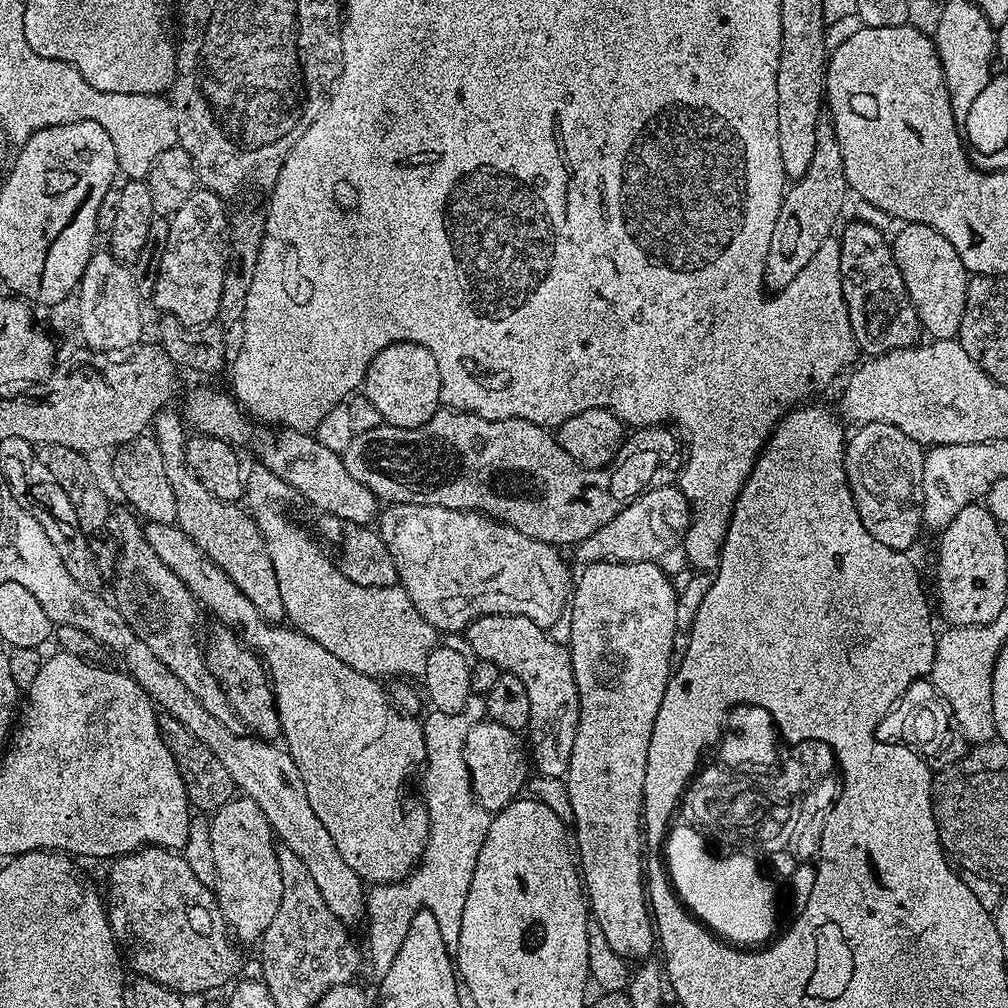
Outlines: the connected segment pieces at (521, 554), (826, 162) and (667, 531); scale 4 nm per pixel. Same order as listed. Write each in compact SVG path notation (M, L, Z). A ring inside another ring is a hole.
M392 502L392 505L389 508L381 507L378 512L378 531L381 538L384 540L384 545L388 547L390 550L390 554L392 557L396 559L396 575L397 581L399 585L404 590L404 593L407 594L407 597L410 598L412 603L415 606L415 609L418 610L420 614L424 618L426 618L426 622L430 622L432 627L439 630L441 633L444 632L456 632L459 630L467 629L468 625L472 623L473 620L478 616L521 616L522 618L530 618L530 622L534 622L539 626L539 628L543 628L545 630L551 629L551 624L555 622L556 619L559 618L560 615L565 615L566 609L570 604L570 576L568 580L568 568L564 565L563 560L560 558L559 554L556 552L557 549L553 547L551 544L547 544L546 542L542 542L541 540L535 540L534 538L530 538L526 534L522 534L518 530L514 530L510 525L503 524L499 522L499 520L492 519L490 516L485 516L484 513L478 512L475 510L469 510L467 508L447 508L446 506L438 506L437 504L401 504L399 502Z
M819 123L816 128L814 152L811 154L803 174L797 177L788 187L781 200L778 218L775 219L774 229L771 230L770 246L764 259L763 280L765 287L772 292L785 288L801 272L803 266L814 256L824 240L831 237L831 232L844 204L844 192L848 187L845 182L845 170L842 166L841 148L837 144L836 135L831 125Z
M675 485L649 488L643 494L630 500L612 521L606 522L590 538L580 542L575 549L576 556L585 565L596 564L599 560L617 560L625 564L631 560L655 561L664 556L680 540L680 535L691 520L688 501Z

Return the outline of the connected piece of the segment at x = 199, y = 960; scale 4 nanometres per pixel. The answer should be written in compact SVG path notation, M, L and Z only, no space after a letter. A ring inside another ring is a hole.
M145 846L115 857L111 864L108 900L106 896L110 935L122 949L127 967L131 971L133 968L137 977L149 976L151 980L162 982L181 994L208 994L211 988L220 988L227 980L232 982L237 979L240 952L236 949L237 941L228 940L228 921L216 901L216 893L200 881L179 851Z

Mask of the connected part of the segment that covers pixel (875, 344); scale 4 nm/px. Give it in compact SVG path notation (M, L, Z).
M848 224L844 228L844 237L839 237L840 247L840 295L844 309L848 312L848 325L852 328L852 339L855 347L865 353L865 357L881 356L899 348L913 347L921 339L922 329L916 310L912 307L912 299L896 271L892 261L892 250L889 241L884 240L880 232L875 232L868 224Z

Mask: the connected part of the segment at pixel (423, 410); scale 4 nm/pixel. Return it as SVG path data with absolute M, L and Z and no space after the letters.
M411 342L391 344L382 349L370 362L368 372L364 376L362 392L368 395L372 408L381 416L385 425L394 428L417 428L427 424L435 412L442 407L442 373L438 362L434 362L434 354L426 350L426 346Z

